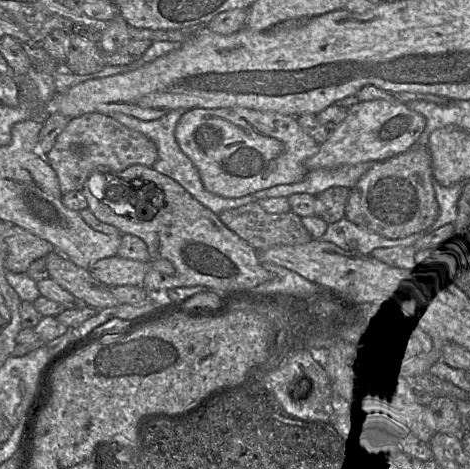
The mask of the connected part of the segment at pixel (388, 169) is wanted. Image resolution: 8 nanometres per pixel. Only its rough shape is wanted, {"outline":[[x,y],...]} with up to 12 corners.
{"outline":[[428,144],[372,164],[345,218],[388,239],[439,216]]}

